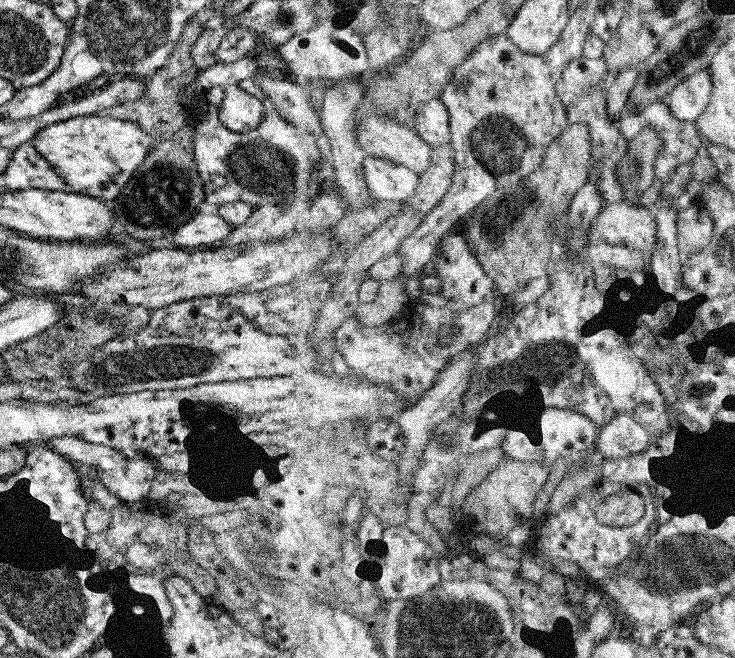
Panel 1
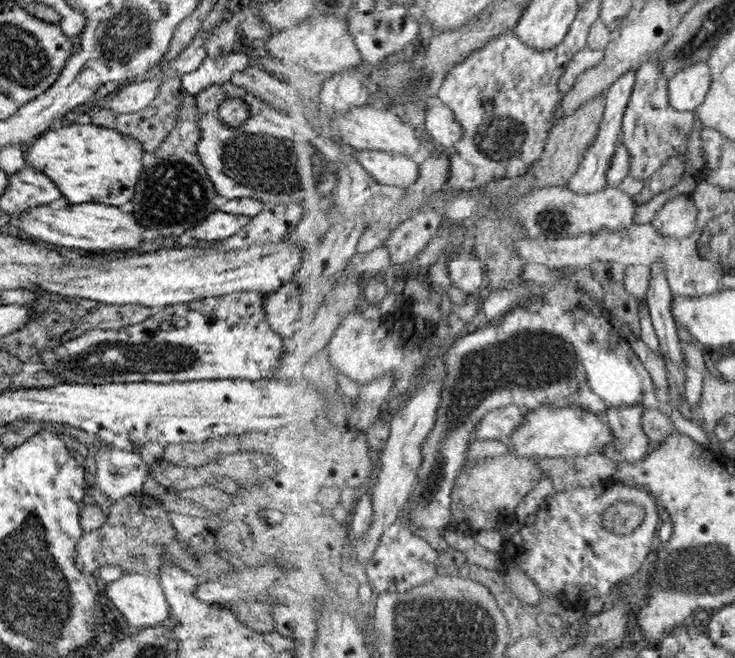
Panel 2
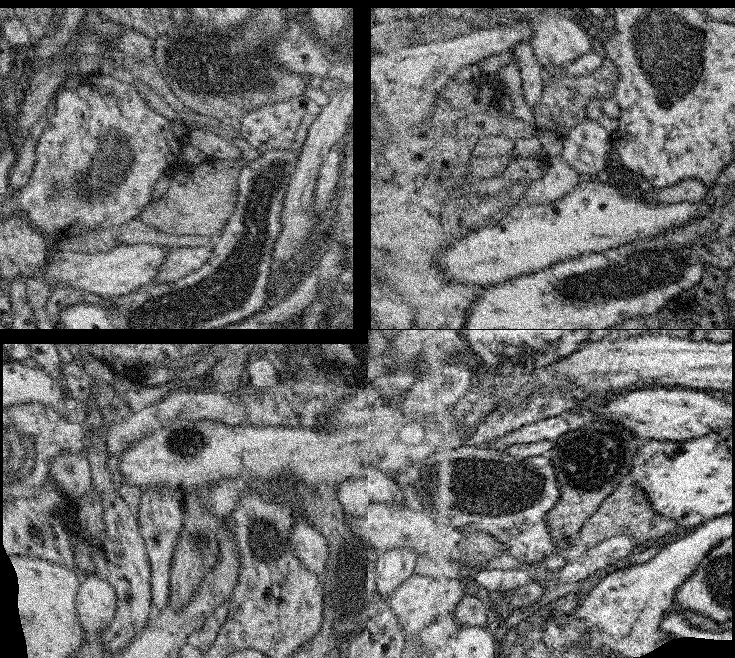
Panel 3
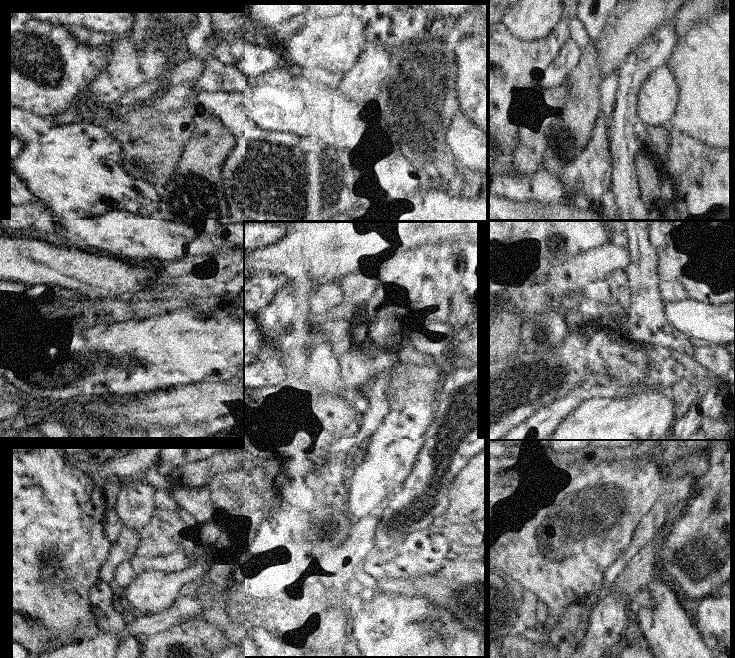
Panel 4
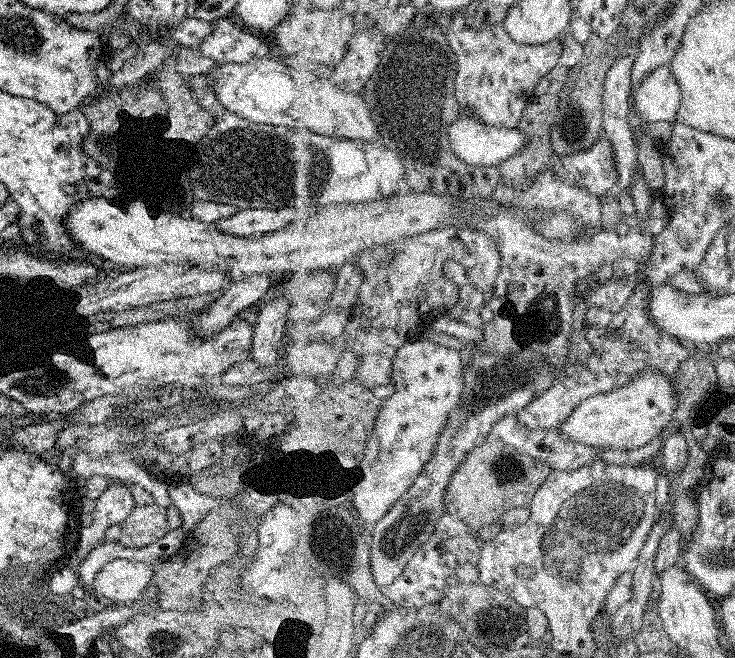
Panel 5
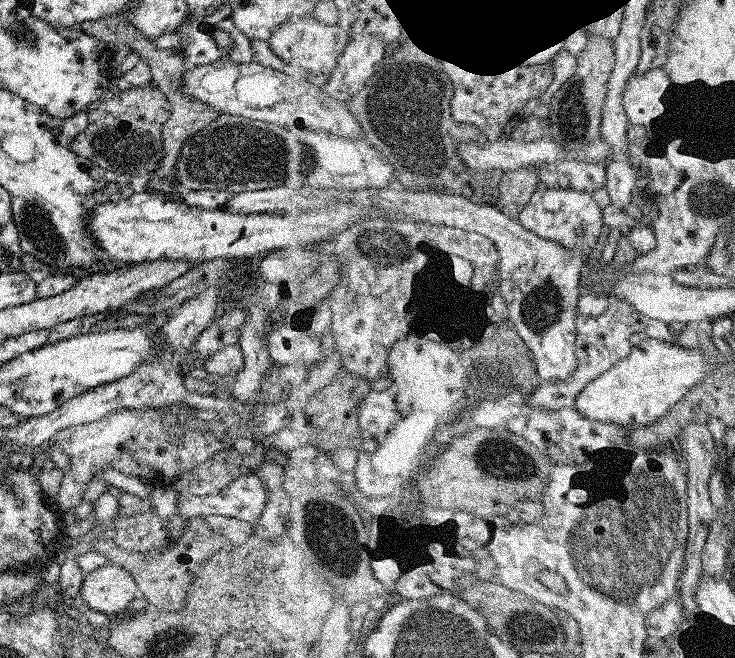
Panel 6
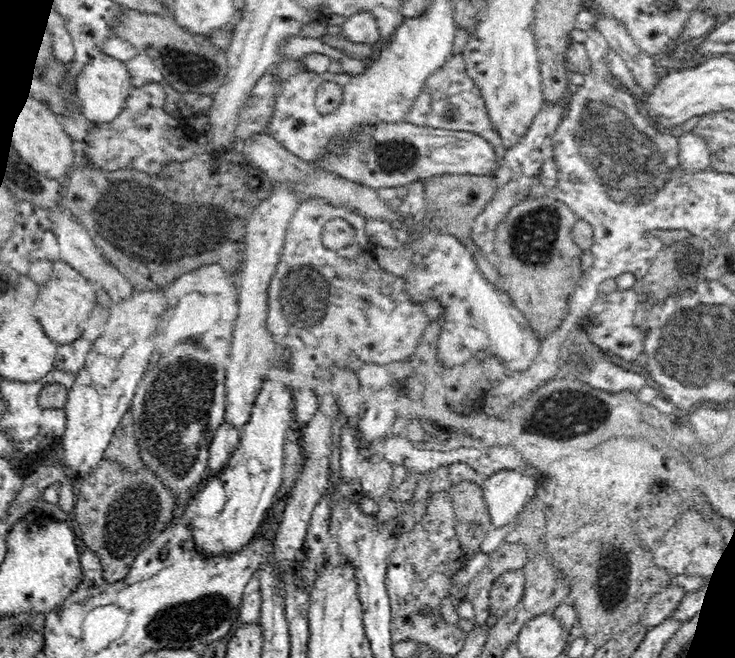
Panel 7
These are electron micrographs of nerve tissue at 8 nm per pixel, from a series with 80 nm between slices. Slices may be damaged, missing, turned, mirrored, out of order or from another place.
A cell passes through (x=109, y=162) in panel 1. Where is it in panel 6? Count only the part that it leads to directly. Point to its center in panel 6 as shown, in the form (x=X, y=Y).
(x=13, y=144)

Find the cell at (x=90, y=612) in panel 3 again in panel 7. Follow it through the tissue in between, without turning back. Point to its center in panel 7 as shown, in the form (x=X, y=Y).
(x=202, y=4)

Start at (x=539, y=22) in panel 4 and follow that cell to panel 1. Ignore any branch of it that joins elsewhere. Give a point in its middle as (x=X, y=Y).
(x=540, y=24)

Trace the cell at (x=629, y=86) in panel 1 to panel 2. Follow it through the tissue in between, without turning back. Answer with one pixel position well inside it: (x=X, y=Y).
(x=593, y=176)

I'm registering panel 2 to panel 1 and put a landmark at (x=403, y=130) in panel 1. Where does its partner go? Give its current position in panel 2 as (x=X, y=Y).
(x=404, y=126)

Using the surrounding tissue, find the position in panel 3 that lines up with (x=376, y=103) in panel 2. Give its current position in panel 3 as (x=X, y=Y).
(x=371, y=552)

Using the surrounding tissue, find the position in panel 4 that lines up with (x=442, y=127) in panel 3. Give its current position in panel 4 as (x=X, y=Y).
(x=256, y=514)

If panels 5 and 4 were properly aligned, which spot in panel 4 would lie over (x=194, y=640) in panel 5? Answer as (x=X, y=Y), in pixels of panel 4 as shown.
(x=213, y=648)

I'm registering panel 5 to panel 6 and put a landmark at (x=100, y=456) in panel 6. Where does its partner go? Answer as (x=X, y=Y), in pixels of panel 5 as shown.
(x=112, y=453)

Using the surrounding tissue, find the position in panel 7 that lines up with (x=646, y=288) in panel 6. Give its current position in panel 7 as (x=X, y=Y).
(x=410, y=47)

